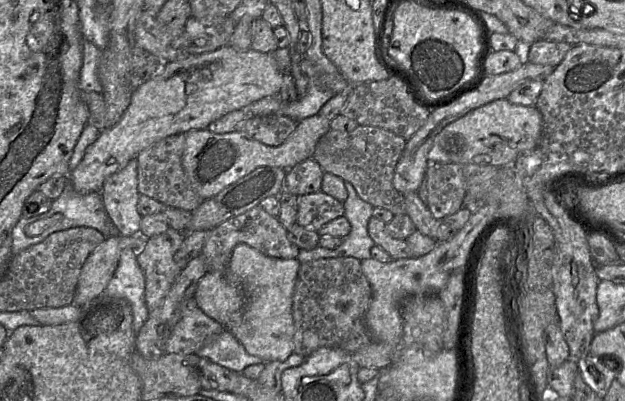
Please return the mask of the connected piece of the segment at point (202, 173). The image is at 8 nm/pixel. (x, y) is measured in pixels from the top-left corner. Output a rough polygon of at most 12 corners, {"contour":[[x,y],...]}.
{"contour":[[320,114],[280,146],[243,131],[185,134],[182,165],[209,199],[263,166],[312,158],[330,130]]}

